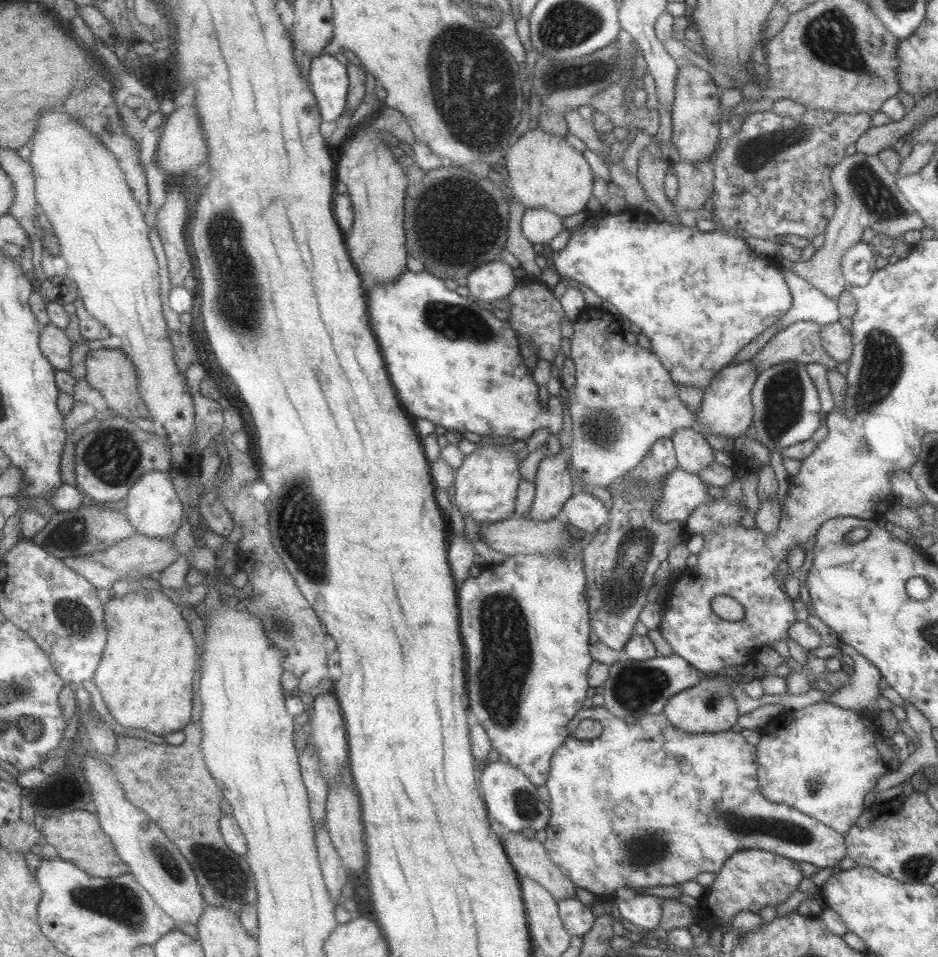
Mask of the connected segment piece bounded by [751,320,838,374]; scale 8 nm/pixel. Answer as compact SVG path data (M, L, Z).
M797 320L787 328L779 330L764 344L763 349L753 356L753 372L763 372L768 367L785 361L807 365L821 364L826 370L837 370L838 362L833 361L821 347L820 325L809 320Z

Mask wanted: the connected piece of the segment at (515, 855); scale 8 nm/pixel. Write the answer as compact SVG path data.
M509 833L501 839L505 855L516 876L531 878L555 900L575 897L575 886L560 873L547 856L543 844L534 837L529 839L521 833Z

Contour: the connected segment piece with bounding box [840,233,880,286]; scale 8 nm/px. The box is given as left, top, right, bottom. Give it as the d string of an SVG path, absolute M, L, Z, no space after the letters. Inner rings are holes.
M875 233L875 237L869 243L860 239L842 254L840 269L847 285L864 286L868 283L875 261L871 247L878 243L879 237L880 235Z

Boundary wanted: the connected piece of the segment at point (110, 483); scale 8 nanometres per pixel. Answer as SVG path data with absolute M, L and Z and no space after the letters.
M111 417L104 419L97 428L87 432L74 444L75 456L73 456L73 474L76 487L83 492L88 502L98 505L116 505L120 507L128 495L132 484L145 472L159 470L169 472L172 469L170 450L155 433L139 429L132 419L123 417Z

